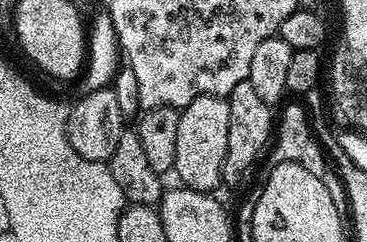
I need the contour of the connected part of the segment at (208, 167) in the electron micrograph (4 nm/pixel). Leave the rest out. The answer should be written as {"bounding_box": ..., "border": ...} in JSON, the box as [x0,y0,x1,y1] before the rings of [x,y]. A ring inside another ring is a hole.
{"bounding_box":[174,95,229,193],"border":[[[201,95],[179,110],[177,123],[177,155],[174,176],[179,176],[184,186],[202,193],[220,188],[223,179],[225,151],[229,147],[229,103],[226,97]]]}

